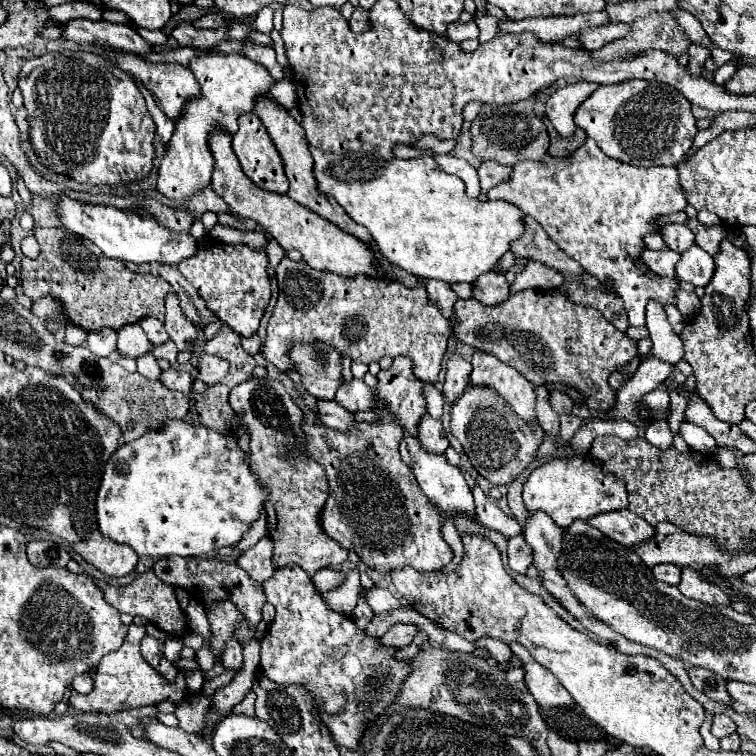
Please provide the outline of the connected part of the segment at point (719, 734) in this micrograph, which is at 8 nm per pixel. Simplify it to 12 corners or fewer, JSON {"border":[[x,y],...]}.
{"border":[[726,714],[712,716],[712,730],[716,738],[736,732],[736,724]]}

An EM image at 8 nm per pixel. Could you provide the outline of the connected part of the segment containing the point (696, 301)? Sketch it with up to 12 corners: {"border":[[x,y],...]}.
{"border":[[676,291],[676,306],[684,318],[698,316],[701,301],[695,293]]}

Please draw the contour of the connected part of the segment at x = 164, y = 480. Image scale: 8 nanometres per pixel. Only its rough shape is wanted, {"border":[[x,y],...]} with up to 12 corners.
{"border":[[168,420],[110,458],[98,530],[146,556],[240,542],[234,438]]}

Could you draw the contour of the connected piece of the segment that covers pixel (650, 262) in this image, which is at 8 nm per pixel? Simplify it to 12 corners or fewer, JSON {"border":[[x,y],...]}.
{"border":[[642,250],[642,262],[658,276],[676,278],[680,254],[672,250]]}

